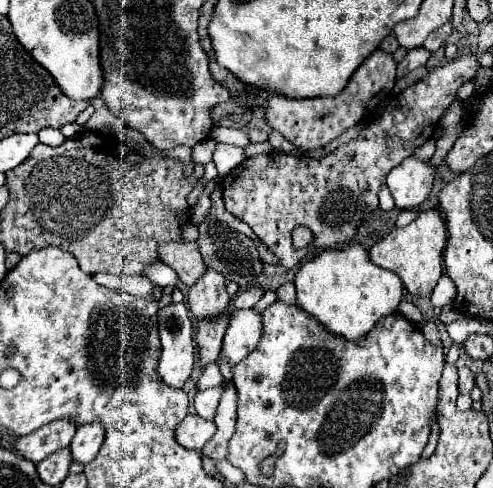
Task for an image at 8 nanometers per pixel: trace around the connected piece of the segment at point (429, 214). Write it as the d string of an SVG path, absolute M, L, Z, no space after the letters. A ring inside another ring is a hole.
M426 209L418 215L416 221L412 221L406 227L394 227L384 239L374 243L368 251L370 261L378 267L384 267L388 271L394 271L410 295L424 297L432 293L438 279L442 277L442 259L444 259L444 247L446 247L446 225L438 211Z

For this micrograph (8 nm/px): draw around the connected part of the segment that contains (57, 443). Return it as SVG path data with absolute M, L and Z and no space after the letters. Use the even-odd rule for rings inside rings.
M58 419L44 425L42 429L36 429L34 433L18 437L14 447L16 447L16 453L26 457L28 461L40 463L44 457L52 455L54 451L68 447L74 433L76 433L76 427L68 419Z

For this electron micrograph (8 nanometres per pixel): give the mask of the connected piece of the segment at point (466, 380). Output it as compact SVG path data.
M458 367L458 389L460 393L470 393L474 387L474 375L468 367Z

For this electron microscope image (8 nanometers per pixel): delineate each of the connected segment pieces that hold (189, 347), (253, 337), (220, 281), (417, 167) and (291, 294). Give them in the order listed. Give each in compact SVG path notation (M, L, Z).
M170 303L158 311L158 333L162 341L162 355L158 373L166 379L166 385L182 389L186 379L194 369L194 339L192 339L192 323L188 317L188 309L184 303Z
M256 309L234 311L224 335L222 351L232 365L242 361L262 337L262 315Z
M208 269L202 279L188 289L188 303L190 311L198 321L216 319L222 315L230 305L230 295L224 285L224 277L214 269Z
M408 157L406 161L402 161L388 173L386 179L398 209L412 209L426 201L432 191L432 181L434 181L432 165L416 157Z
M292 282L282 285L277 291L277 296L281 301L290 305L293 304L293 301L297 304L295 286Z

